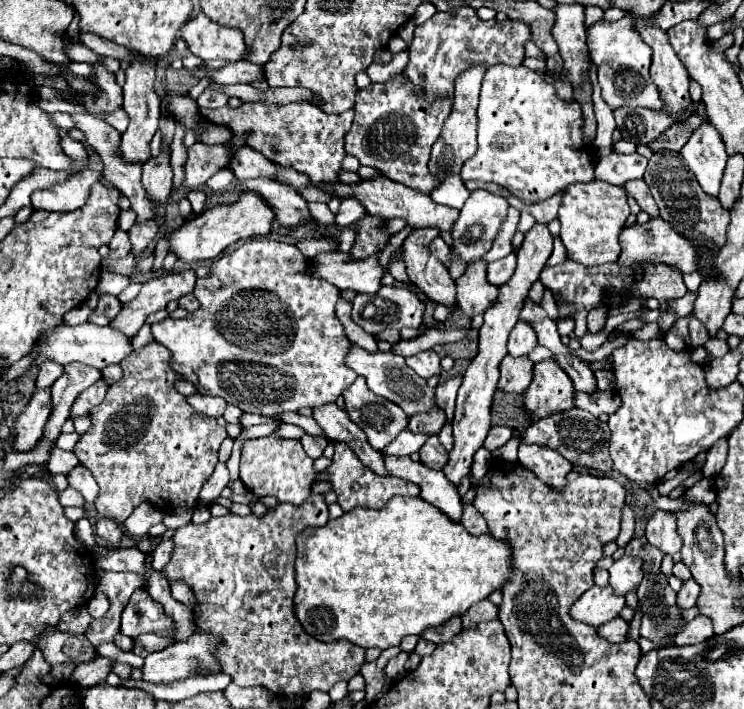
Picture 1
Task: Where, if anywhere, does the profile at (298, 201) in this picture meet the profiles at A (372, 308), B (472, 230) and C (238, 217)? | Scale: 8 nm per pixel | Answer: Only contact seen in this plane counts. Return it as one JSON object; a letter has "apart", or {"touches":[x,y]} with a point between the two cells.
{"A":"apart","B":"apart","C":{"touches":[261,200]}}

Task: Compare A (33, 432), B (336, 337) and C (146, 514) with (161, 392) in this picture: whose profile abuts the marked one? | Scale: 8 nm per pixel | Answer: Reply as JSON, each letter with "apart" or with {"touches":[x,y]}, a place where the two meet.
{"A":"apart","B":{"touches":[170,357]},"C":{"touches":[139,505]}}

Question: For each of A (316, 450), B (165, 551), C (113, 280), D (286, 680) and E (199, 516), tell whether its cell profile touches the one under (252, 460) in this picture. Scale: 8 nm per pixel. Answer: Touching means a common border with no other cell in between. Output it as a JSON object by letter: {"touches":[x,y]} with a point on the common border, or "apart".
{"A":{"touches":[305,451]},"B":"apart","C":"apart","D":{"touches":[293,503]},"E":"apart"}

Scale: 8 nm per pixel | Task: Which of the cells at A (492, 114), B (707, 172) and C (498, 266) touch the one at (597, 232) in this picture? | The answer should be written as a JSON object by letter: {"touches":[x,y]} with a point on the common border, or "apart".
{"A":{"touches":[578,182]},"B":"apart","C":"apart"}

